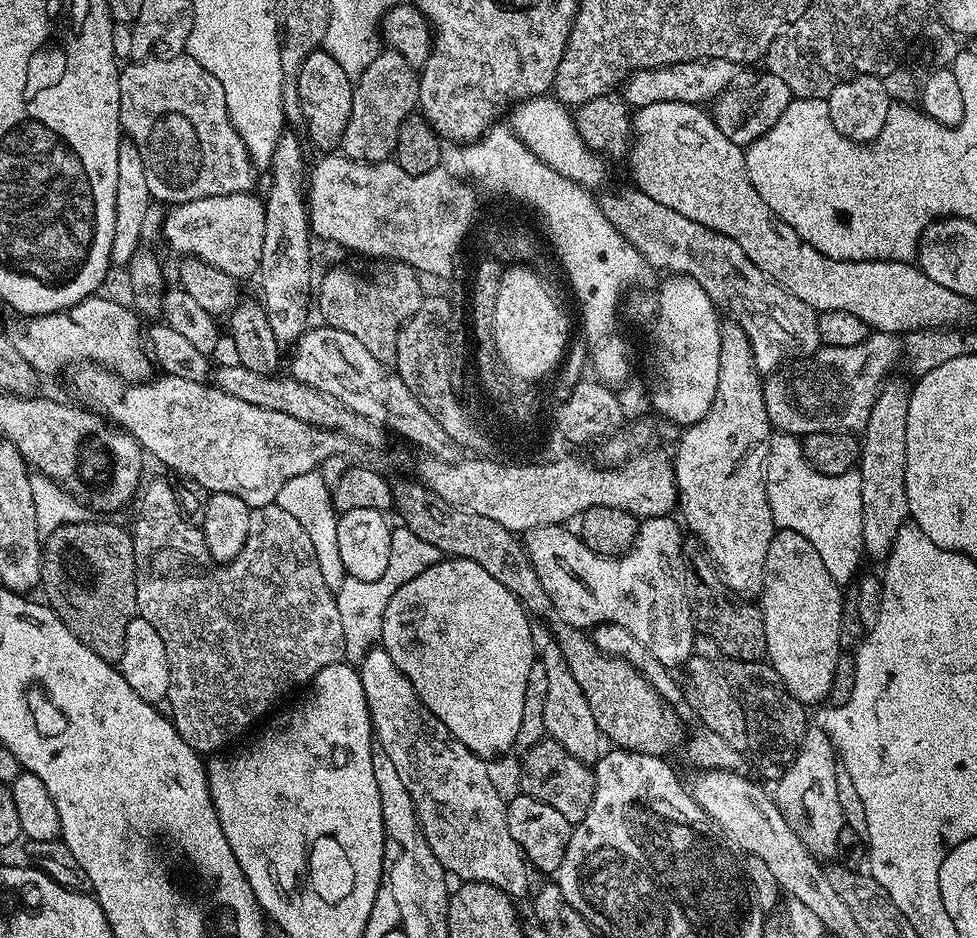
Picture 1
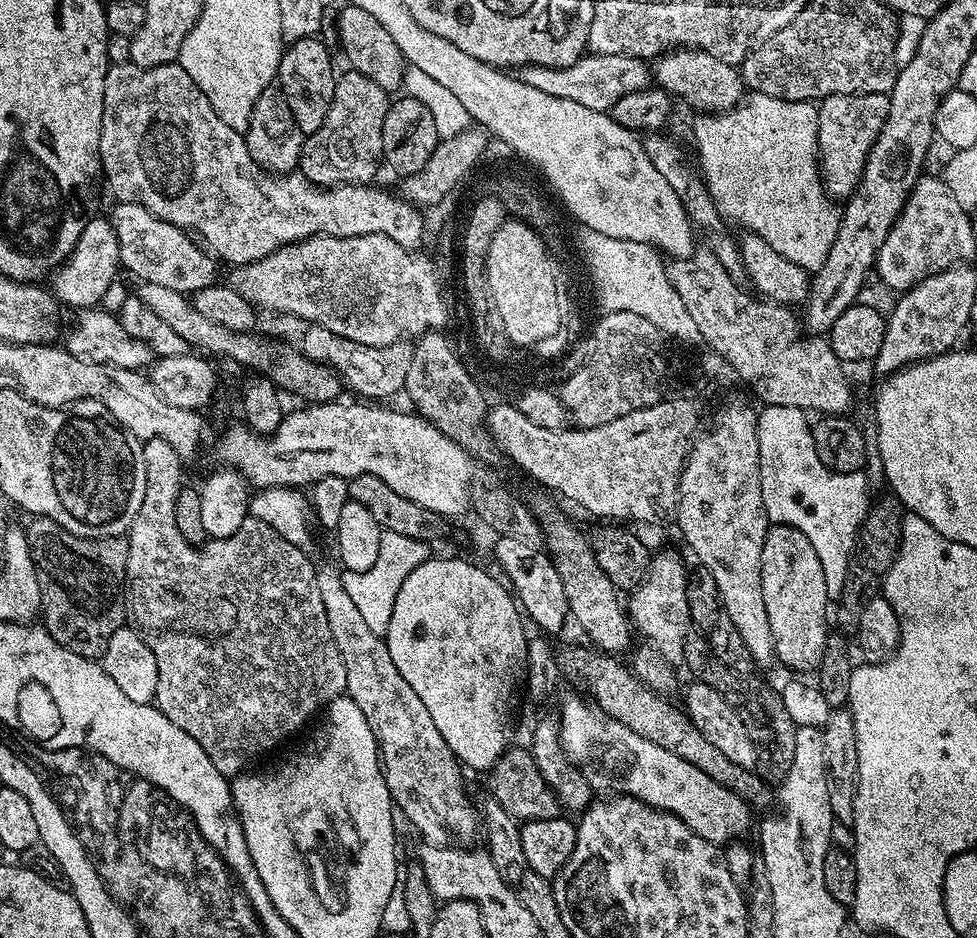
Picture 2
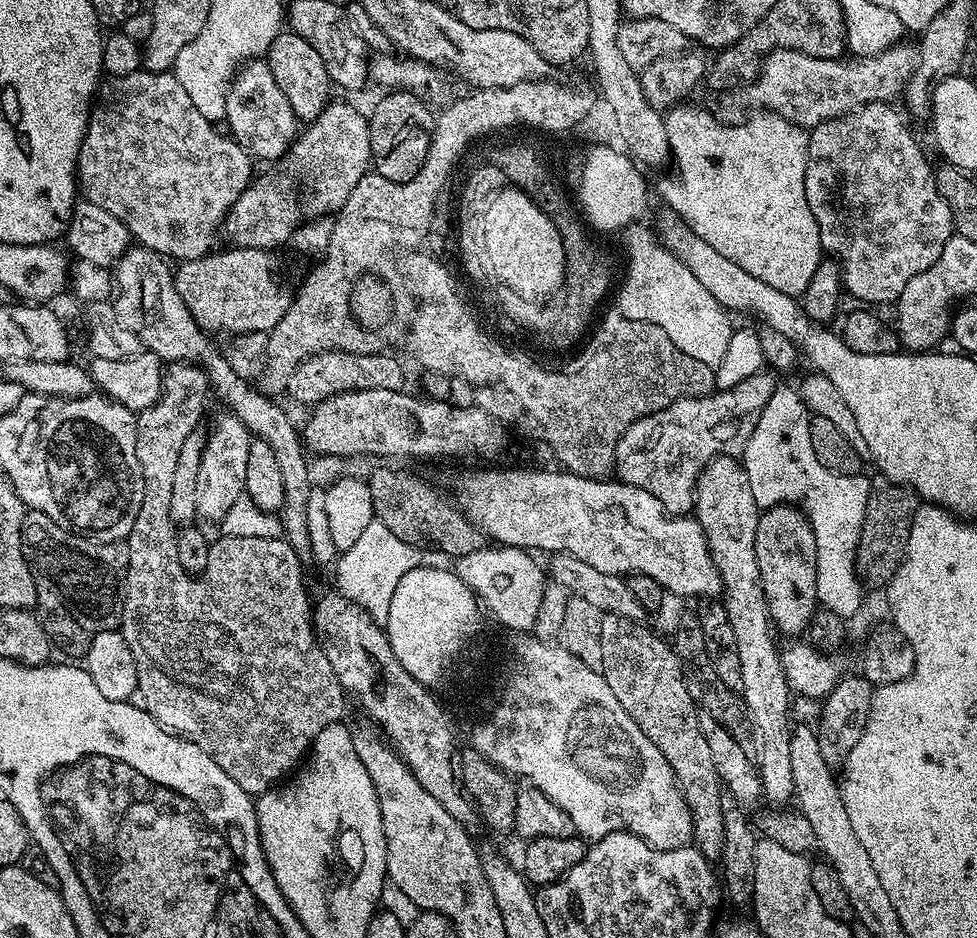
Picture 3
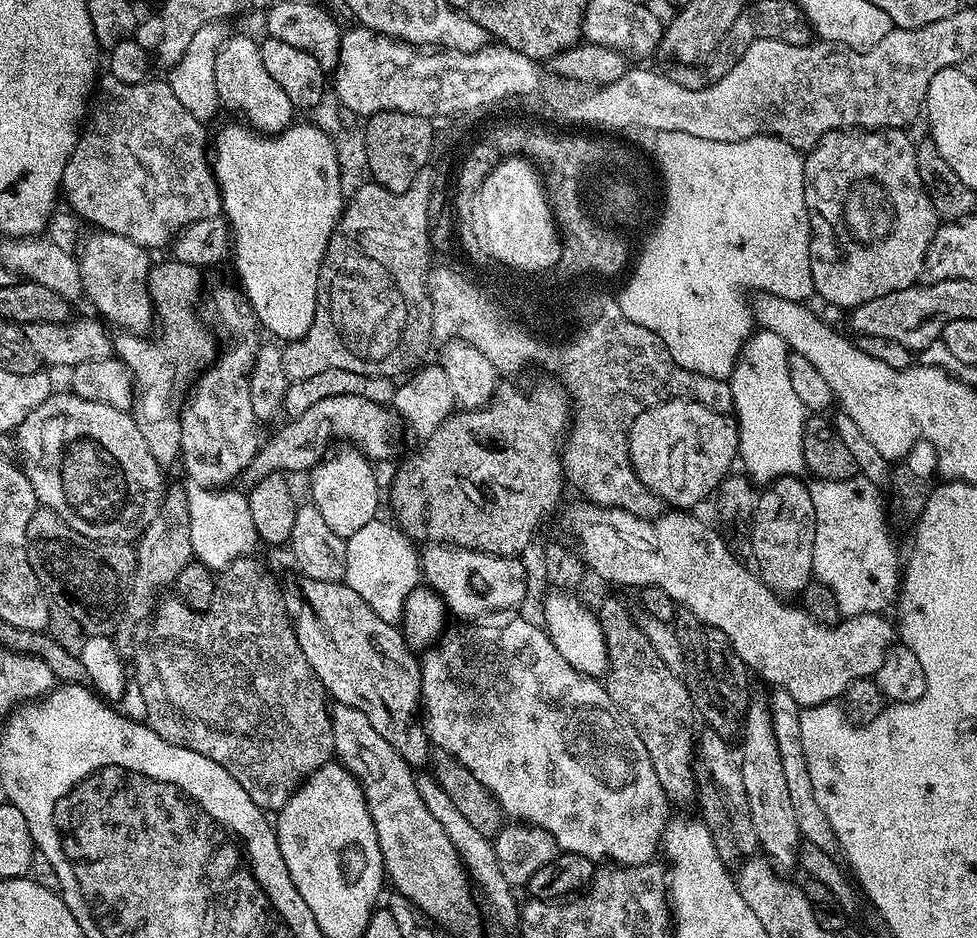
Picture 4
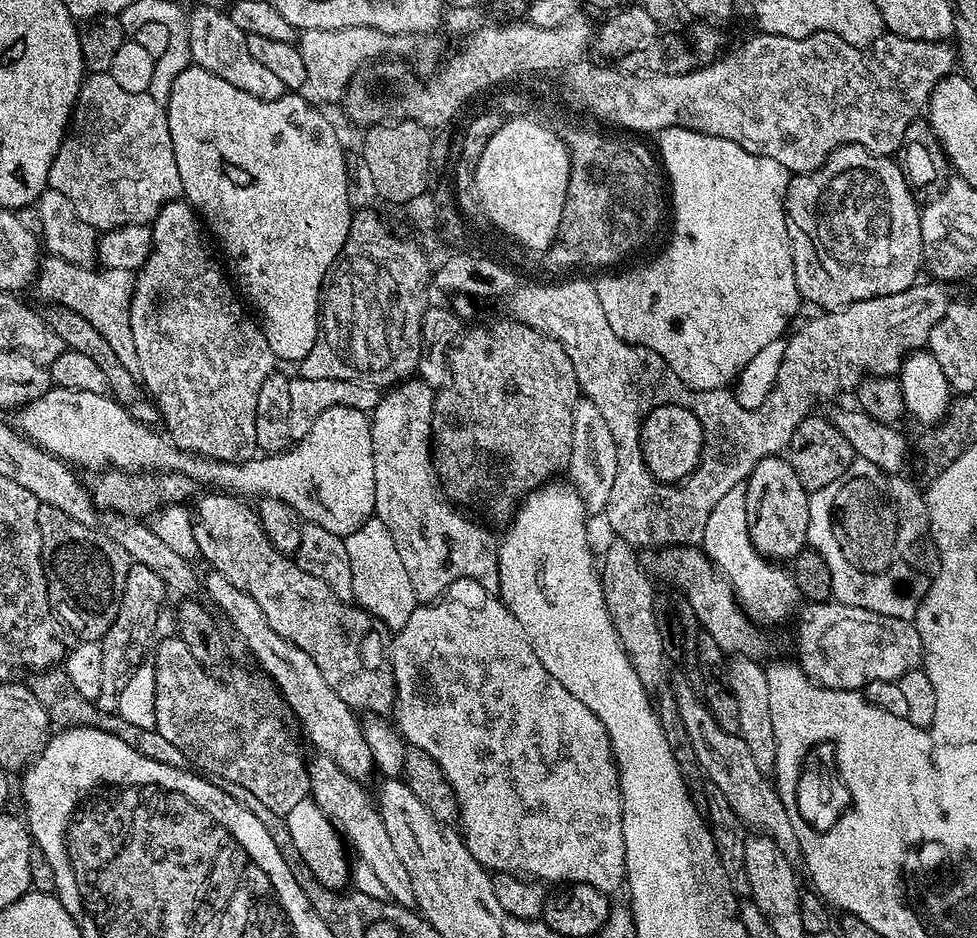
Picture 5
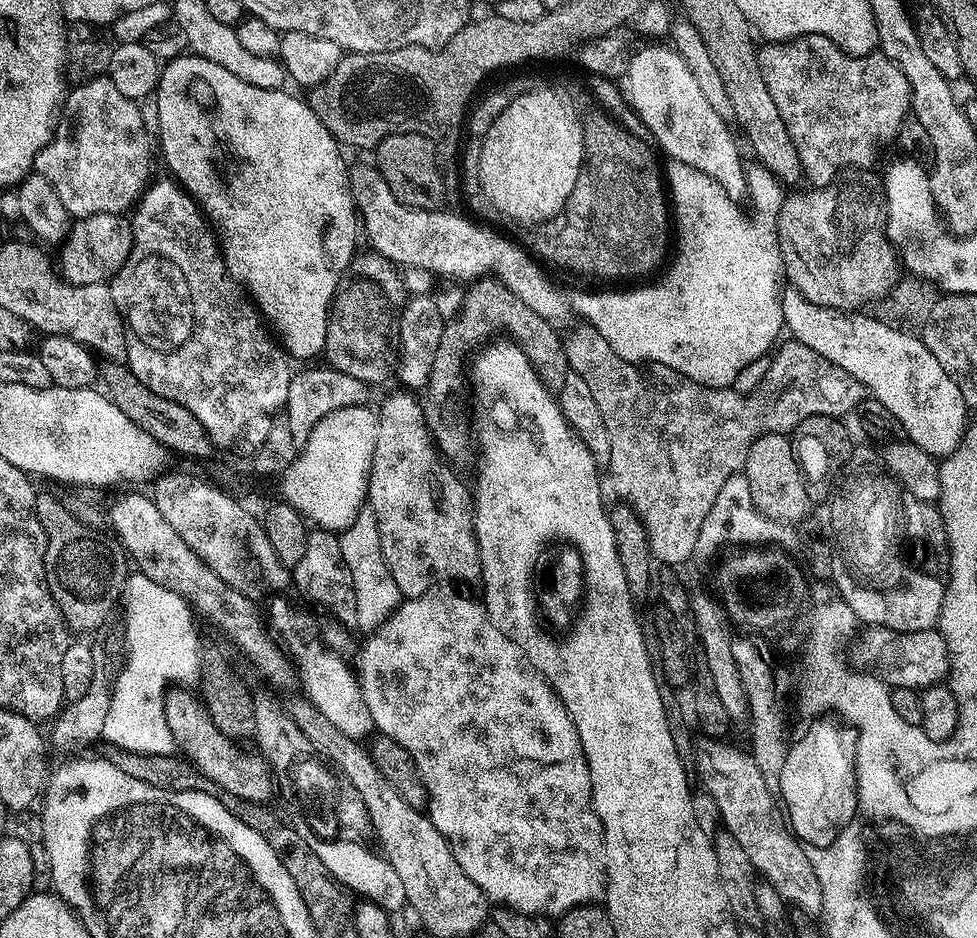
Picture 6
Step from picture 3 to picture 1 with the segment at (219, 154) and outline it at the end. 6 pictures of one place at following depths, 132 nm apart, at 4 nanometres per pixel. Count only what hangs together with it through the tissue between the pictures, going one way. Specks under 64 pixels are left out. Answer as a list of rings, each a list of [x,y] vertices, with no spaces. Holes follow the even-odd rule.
[[[181,54],[167,56],[164,60],[149,58],[125,63],[120,69],[118,90],[120,91],[120,127],[123,135],[132,141],[138,154],[142,154],[142,166],[146,168],[146,186],[150,186],[153,201],[160,203],[161,200],[166,204],[165,206],[173,206],[194,202],[195,199],[214,198],[218,195],[238,194],[239,192],[251,193],[256,188],[254,186],[258,172],[252,167],[252,159],[248,156],[248,151],[238,134],[238,130],[234,130],[234,126],[230,122],[230,114],[226,110],[226,94],[222,94],[222,82],[218,82],[218,78],[214,78],[214,74],[210,74],[210,70],[198,66],[198,62],[194,62],[192,56]],[[324,154],[319,157],[321,160],[317,162],[316,169],[311,169],[310,179],[306,184],[306,203],[308,206],[308,222],[310,232],[313,237],[321,236],[324,240],[333,240],[336,244],[341,244],[344,248],[353,248],[356,252],[361,252],[364,256],[384,256],[385,261],[399,262],[409,264],[415,268],[417,273],[428,276],[448,276],[452,272],[452,267],[456,264],[456,258],[461,255],[461,251],[456,246],[460,240],[461,232],[467,228],[469,216],[472,215],[472,196],[469,195],[467,188],[460,187],[456,181],[451,180],[441,171],[435,168],[421,176],[414,174],[406,174],[406,170],[402,170],[402,166],[398,166],[391,159],[383,160],[380,163],[360,163],[357,160],[349,160],[343,154]]]

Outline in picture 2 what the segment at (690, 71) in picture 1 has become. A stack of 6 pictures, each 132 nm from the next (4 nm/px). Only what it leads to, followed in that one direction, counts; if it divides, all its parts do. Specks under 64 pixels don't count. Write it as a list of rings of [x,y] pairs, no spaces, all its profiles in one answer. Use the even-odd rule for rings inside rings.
[[[585,54],[572,66],[560,68],[525,65],[519,69],[518,78],[535,89],[545,91],[546,94],[567,98],[570,102],[578,102],[590,110],[607,113],[611,113],[618,98],[626,98],[626,94],[646,90],[654,80],[647,59],[618,54]]]

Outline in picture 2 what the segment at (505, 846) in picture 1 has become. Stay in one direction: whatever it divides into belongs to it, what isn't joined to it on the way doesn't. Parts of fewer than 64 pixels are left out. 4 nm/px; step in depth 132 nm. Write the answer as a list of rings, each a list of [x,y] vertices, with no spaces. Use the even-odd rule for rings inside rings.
[[[316,564],[318,592],[326,606],[330,634],[334,634],[342,662],[346,662],[346,694],[358,702],[376,738],[393,805],[427,841],[445,843],[452,835],[459,836],[462,839],[459,841],[470,842],[468,840],[479,833],[480,812],[466,792],[463,767],[439,733],[422,698],[418,698],[418,694],[410,690],[410,682],[398,674],[385,637],[374,634],[374,630],[366,626],[362,613],[354,607],[350,594],[346,594],[341,569],[333,564]]]

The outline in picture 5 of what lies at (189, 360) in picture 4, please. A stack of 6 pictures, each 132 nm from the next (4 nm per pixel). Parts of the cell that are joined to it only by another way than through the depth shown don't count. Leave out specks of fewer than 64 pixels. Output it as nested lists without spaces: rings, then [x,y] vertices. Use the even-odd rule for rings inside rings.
[[[49,255],[39,266],[39,275],[34,281],[34,289],[42,299],[53,305],[74,310],[82,314],[106,343],[114,349],[114,354],[122,361],[126,370],[139,373],[138,350],[134,346],[134,330],[130,330],[130,302],[134,287],[134,272],[130,270],[104,268],[95,272],[95,267],[71,264],[61,256]]]

